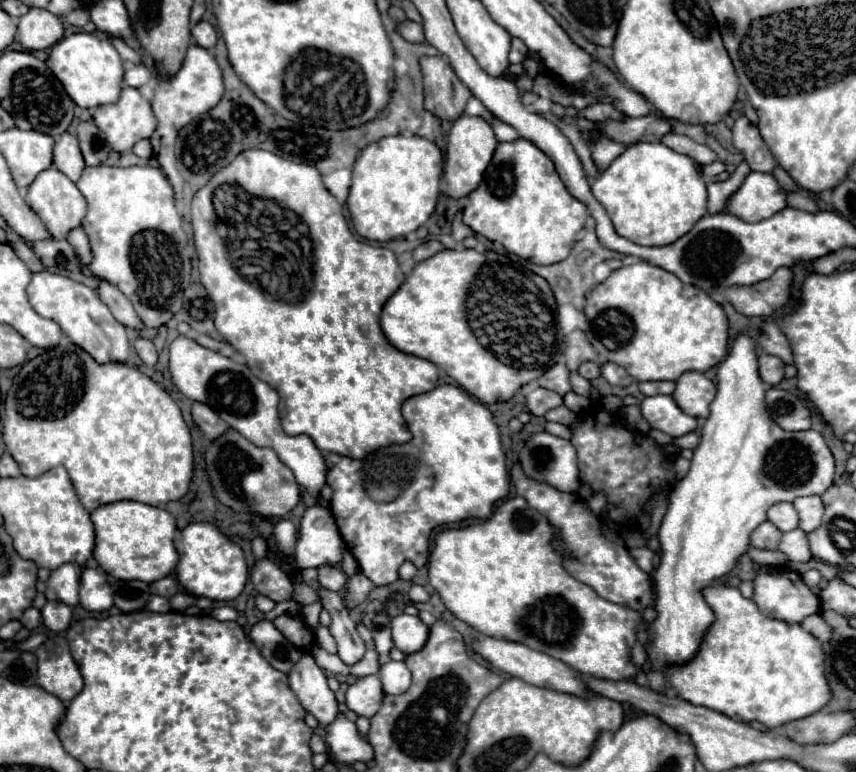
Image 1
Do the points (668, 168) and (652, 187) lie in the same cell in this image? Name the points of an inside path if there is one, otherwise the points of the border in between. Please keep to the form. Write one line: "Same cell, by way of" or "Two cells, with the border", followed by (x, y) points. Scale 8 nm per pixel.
Same cell, by way of (658, 178)

